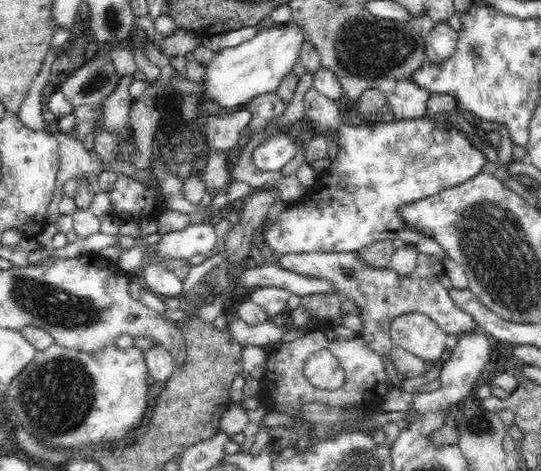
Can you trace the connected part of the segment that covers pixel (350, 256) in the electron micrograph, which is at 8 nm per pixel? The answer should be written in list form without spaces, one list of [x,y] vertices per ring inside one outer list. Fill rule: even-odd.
[[[315,252],[276,255],[276,257],[276,263],[283,269],[333,283],[343,298],[349,299],[359,307],[362,311],[361,319],[364,321],[364,328],[359,335],[371,350],[383,356],[386,373],[395,385],[394,388],[400,389],[399,385],[402,382],[398,379],[397,367],[389,358],[389,353],[394,347],[390,336],[390,325],[395,317],[409,312],[421,312],[428,315],[446,334],[457,337],[468,334],[478,327],[471,315],[453,303],[448,290],[441,284],[439,280],[443,274],[441,258],[419,252],[415,269],[409,275],[399,277],[390,267],[369,267],[356,252],[328,254]]]

